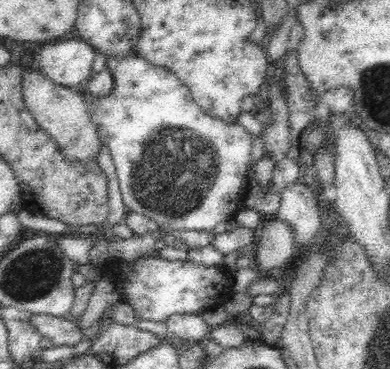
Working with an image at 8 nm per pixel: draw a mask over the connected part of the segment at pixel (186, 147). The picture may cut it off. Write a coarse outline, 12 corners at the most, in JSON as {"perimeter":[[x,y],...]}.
{"perimeter":[[168,69],[82,93],[128,212],[161,235],[244,207],[253,135]]}

